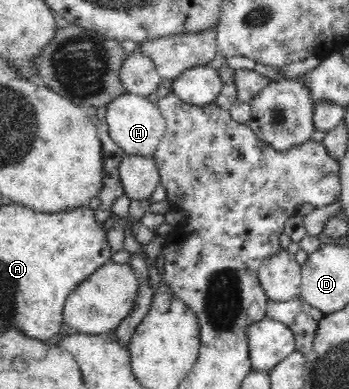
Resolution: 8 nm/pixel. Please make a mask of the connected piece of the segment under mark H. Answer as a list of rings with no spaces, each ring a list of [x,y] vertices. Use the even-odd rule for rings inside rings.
[[[123,93],[108,103],[106,118],[111,139],[129,155],[153,157],[166,132],[166,122],[157,105],[132,93]]]

